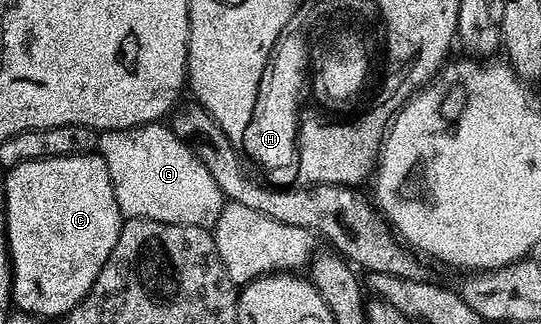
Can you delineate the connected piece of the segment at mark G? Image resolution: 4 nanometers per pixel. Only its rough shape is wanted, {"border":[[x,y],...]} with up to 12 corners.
{"border":[[163,122],[98,133],[119,213],[210,229],[225,199]]}

